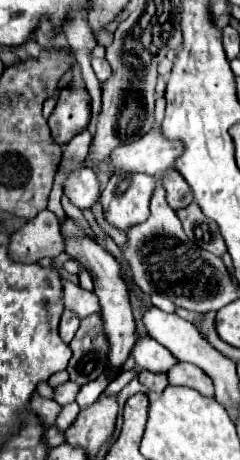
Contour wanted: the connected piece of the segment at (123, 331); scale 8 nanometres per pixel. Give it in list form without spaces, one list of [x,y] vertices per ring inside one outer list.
[[[66,216],[64,222],[60,222],[62,226],[62,236],[64,236],[64,246],[66,246],[66,254],[80,262],[80,266],[84,270],[88,270],[92,274],[92,280],[94,280],[94,294],[98,296],[100,300],[100,314],[102,314],[102,322],[104,322],[104,334],[108,338],[108,344],[110,344],[110,352],[108,352],[108,372],[112,376],[116,376],[120,370],[122,370],[122,364],[128,360],[128,354],[130,354],[130,348],[132,344],[138,340],[138,334],[136,334],[136,322],[134,322],[134,314],[132,314],[132,306],[130,306],[130,296],[128,296],[128,288],[122,280],[122,274],[120,274],[120,266],[118,262],[104,250],[102,244],[98,244],[94,238],[90,238],[84,228]]]

